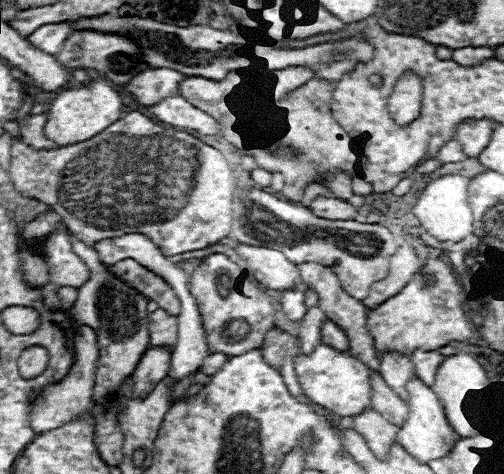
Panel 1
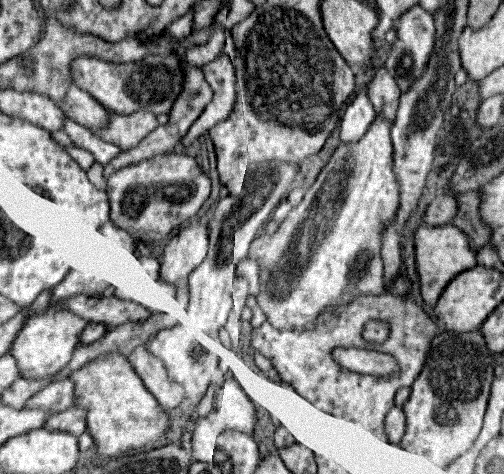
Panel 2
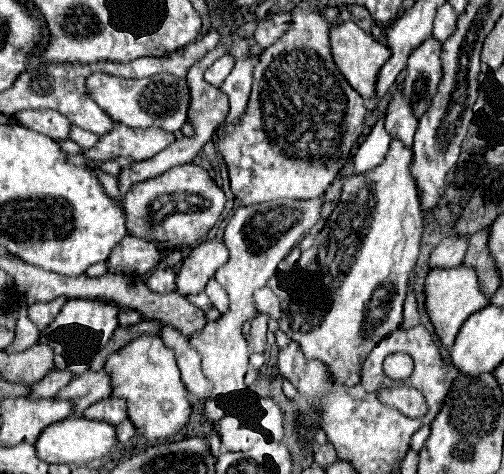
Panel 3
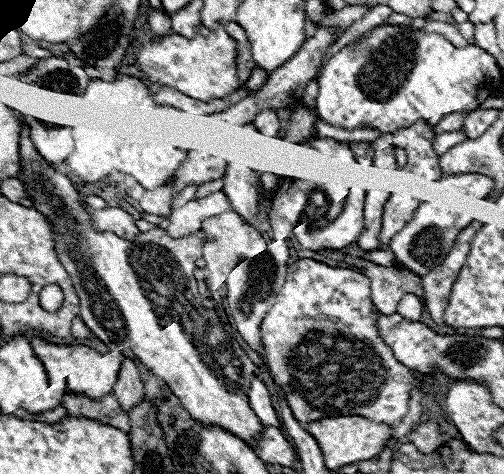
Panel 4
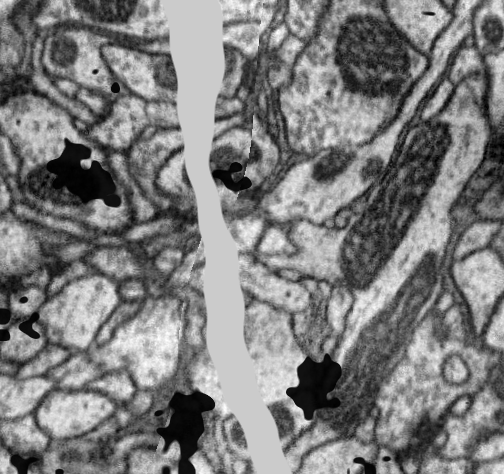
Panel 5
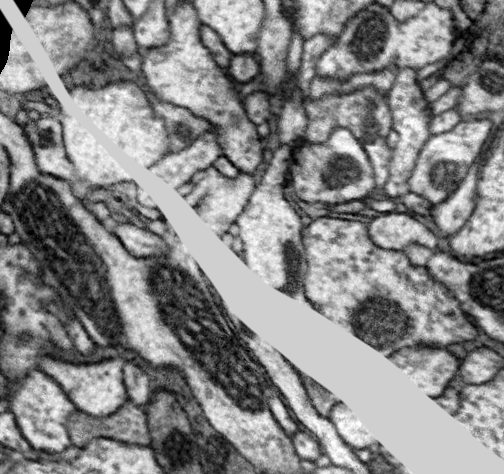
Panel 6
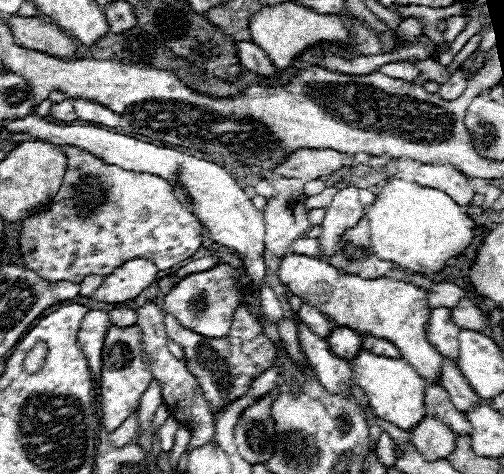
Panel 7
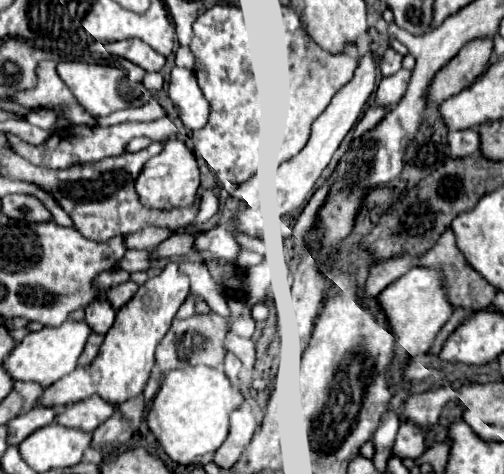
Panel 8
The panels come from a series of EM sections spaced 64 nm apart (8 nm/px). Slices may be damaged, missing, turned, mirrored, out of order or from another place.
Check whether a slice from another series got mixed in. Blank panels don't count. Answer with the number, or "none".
none

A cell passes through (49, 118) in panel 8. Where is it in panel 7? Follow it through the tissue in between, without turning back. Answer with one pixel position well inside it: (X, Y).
(166, 434)

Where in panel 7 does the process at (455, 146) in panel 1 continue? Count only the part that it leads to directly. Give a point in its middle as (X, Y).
(452, 88)

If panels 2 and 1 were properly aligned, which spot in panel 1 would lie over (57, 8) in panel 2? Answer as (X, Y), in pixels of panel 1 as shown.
(47, 416)

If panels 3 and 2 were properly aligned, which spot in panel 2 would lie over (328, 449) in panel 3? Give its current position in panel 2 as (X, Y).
(288, 439)

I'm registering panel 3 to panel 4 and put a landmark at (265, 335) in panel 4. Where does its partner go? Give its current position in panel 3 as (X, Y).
(315, 180)

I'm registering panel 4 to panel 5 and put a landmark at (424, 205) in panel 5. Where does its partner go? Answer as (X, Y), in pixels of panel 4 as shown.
(184, 343)

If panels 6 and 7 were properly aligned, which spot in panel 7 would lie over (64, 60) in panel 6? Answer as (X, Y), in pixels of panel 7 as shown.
(494, 249)

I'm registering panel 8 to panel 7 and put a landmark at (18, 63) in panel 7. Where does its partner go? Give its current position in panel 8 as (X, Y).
(449, 30)

